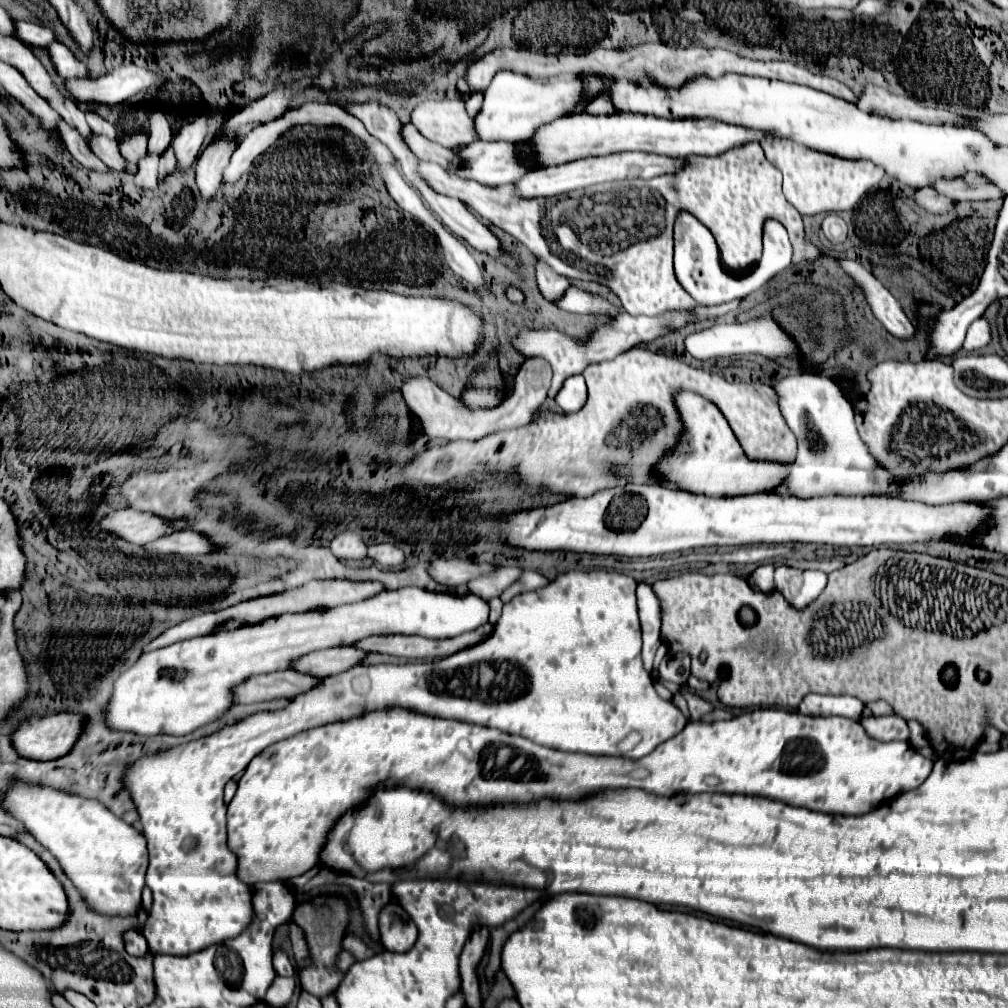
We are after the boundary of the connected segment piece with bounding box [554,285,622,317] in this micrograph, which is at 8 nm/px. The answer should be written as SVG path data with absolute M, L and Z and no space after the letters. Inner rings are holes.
M570 285L566 289L566 293L554 301L560 309L564 311L572 311L572 313L592 313L592 315L608 315L608 317L616 317L622 311L612 305L610 301L602 299L600 295L588 293L576 285Z

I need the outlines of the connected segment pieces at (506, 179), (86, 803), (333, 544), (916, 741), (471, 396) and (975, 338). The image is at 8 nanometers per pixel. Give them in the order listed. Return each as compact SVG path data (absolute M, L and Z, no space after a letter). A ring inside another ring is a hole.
M474 141L466 147L462 147L462 151L458 153L458 159L454 161L450 173L460 175L464 179L472 179L478 181L480 185L490 185L490 187L498 187L498 185L506 185L506 183L516 183L516 179L522 179L528 171L540 169L542 163L534 159L532 149L528 145L528 141L524 143L504 143L504 141Z
M10 783L4 807L58 859L92 909L104 915L132 915L140 909L148 851L144 835L132 825L94 799L28 783Z
M352 529L336 533L330 541L330 551L338 559L356 559L358 561L358 559L366 557L366 545L364 545L362 537Z
M908 721L908 727L910 727L910 743L912 743L914 747L930 745L928 739L926 739L926 733L922 731L922 725L918 725L916 721Z
M464 391L462 401L472 409L494 409L498 407L506 397L506 391Z
M980 317L980 319L976 319L976 321L968 327L966 341L964 341L964 349L966 349L966 351L974 351L974 349L980 349L980 347L986 347L990 341L992 341L990 323L988 323L988 319Z

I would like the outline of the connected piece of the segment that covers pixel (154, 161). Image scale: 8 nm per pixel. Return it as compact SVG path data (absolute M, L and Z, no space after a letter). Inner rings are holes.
M146 152L136 171L136 183L140 187L156 187L158 179L159 156Z

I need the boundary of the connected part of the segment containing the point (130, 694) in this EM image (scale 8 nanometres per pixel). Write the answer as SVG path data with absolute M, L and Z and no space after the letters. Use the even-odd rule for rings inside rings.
M400 587L396 591L380 591L378 595L336 605L328 609L310 609L306 613L282 613L280 617L268 617L266 621L244 625L230 631L218 631L204 637L194 637L188 641L178 641L174 645L150 651L140 655L140 659L118 677L114 685L114 693L110 699L110 705L106 709L106 723L120 731L132 731L140 735L186 735L192 733L198 727L204 727L216 719L220 719L232 705L234 705L234 687L244 683L244 679L252 675L264 675L272 671L284 671L290 669L294 659L320 651L330 647L342 647L342 645L354 645L360 639L372 637L372 635L422 635L430 639L446 639L456 637L460 633L472 631L488 621L488 603L480 599L478 595L450 595L450 593L434 593L418 587Z

